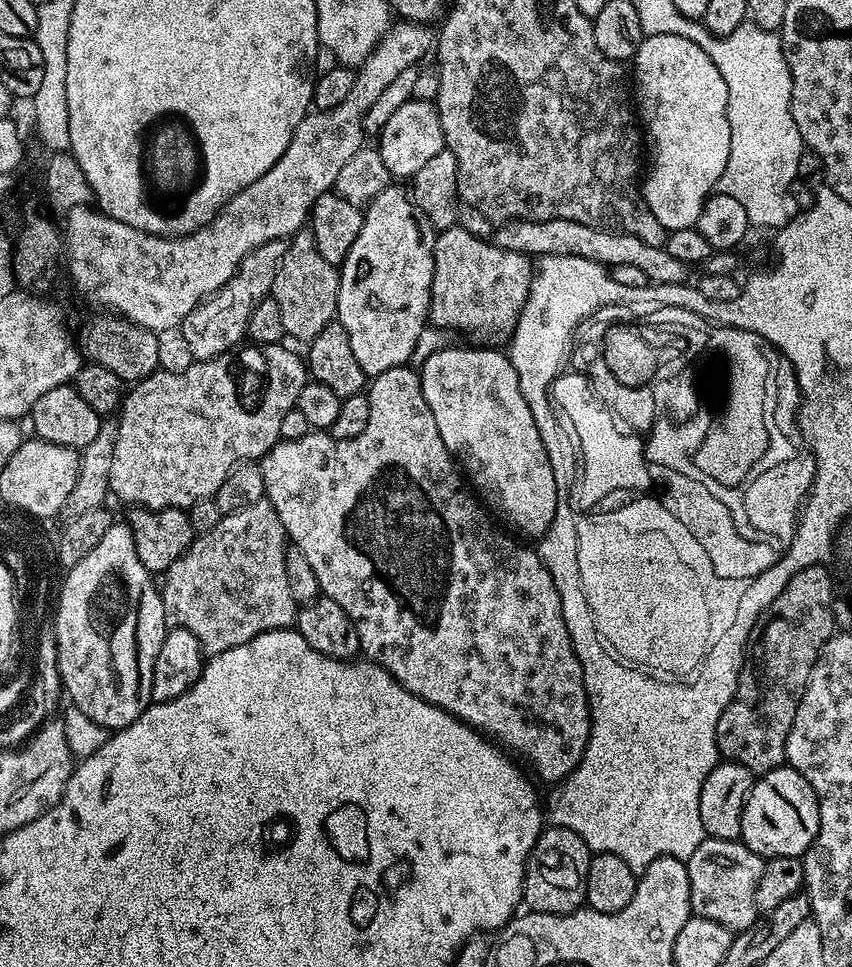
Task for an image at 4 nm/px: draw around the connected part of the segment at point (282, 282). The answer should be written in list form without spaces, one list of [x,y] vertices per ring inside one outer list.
[[[305,226],[287,241],[288,249],[274,274],[270,299],[278,302],[282,326],[289,337],[311,342],[326,326],[336,320],[340,273],[337,265],[318,254],[311,227]]]

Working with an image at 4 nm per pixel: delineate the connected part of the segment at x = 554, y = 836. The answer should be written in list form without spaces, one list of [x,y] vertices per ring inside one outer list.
[[[545,827],[524,865],[523,903],[533,912],[565,916],[586,904],[586,874],[590,853],[586,842],[569,828]]]

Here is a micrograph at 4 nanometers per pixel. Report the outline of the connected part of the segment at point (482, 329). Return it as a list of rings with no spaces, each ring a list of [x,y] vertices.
[[[459,226],[445,228],[437,235],[434,250],[434,278],[428,307],[431,323],[436,323],[440,328],[449,328],[452,332],[465,332],[466,335],[473,336],[476,339],[473,341],[476,342],[487,342],[492,346],[500,346],[500,343],[503,345],[511,337],[526,306],[533,275],[533,261],[521,252],[502,250],[485,237],[476,236]]]

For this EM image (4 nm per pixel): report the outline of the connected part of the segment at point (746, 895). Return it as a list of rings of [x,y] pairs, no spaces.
[[[706,838],[686,861],[690,874],[690,903],[693,913],[726,926],[733,934],[748,932],[758,919],[754,890],[762,878],[765,857],[754,854],[740,840]]]

